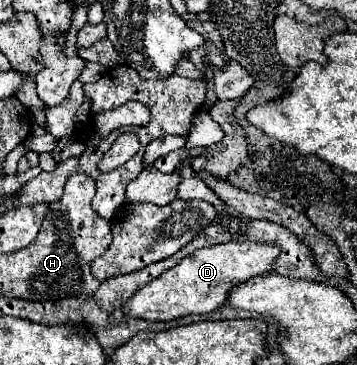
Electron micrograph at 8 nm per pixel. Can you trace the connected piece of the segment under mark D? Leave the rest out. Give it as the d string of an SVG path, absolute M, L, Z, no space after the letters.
M224 243L214 247L202 247L190 257L184 257L176 267L168 269L142 289L138 289L130 299L126 299L124 313L128 317L146 319L146 321L174 321L184 315L210 313L224 305L226 295L240 281L246 281L254 275L270 271L272 261L278 257L276 245L266 243Z

